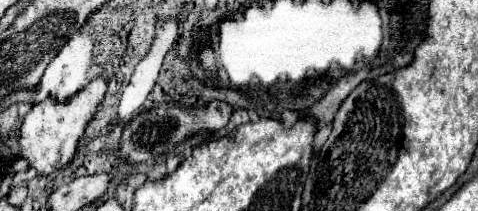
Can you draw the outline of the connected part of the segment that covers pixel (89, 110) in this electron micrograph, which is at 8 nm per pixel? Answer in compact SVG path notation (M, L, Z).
M96 77L90 81L90 85L84 91L76 93L70 103L58 103L48 97L30 109L30 113L24 117L24 123L20 127L18 143L20 143L20 157L28 161L28 167L34 169L38 177L50 175L72 161L76 143L82 137L88 121L94 117L100 101L104 99L106 89L108 89L106 79Z

